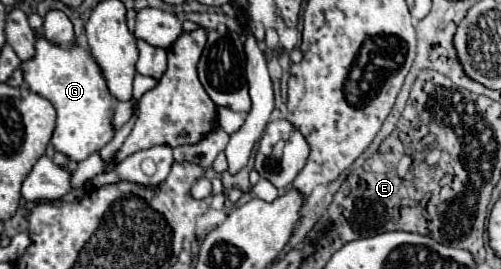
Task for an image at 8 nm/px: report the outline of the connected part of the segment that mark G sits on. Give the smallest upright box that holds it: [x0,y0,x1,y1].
[20,34,116,162]

